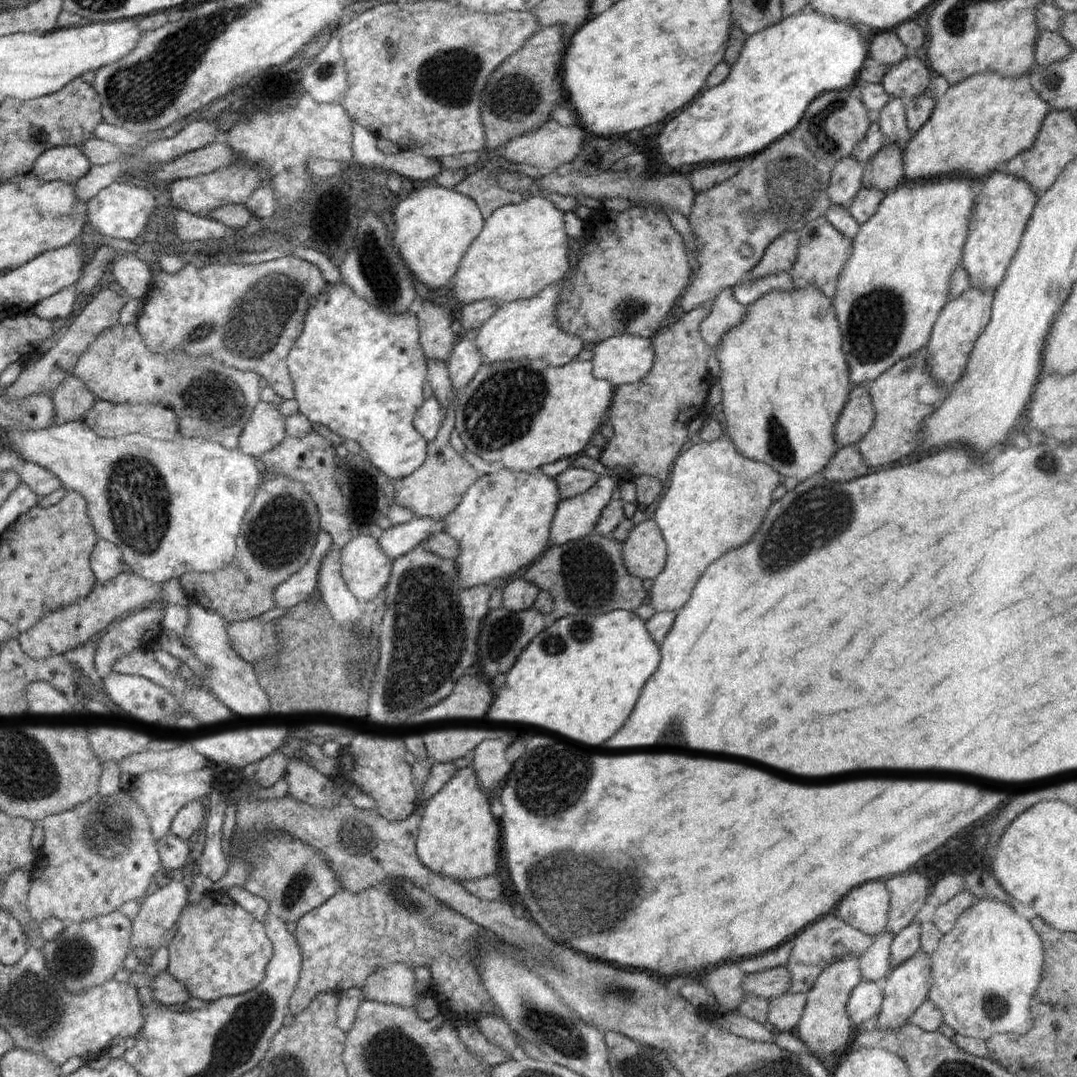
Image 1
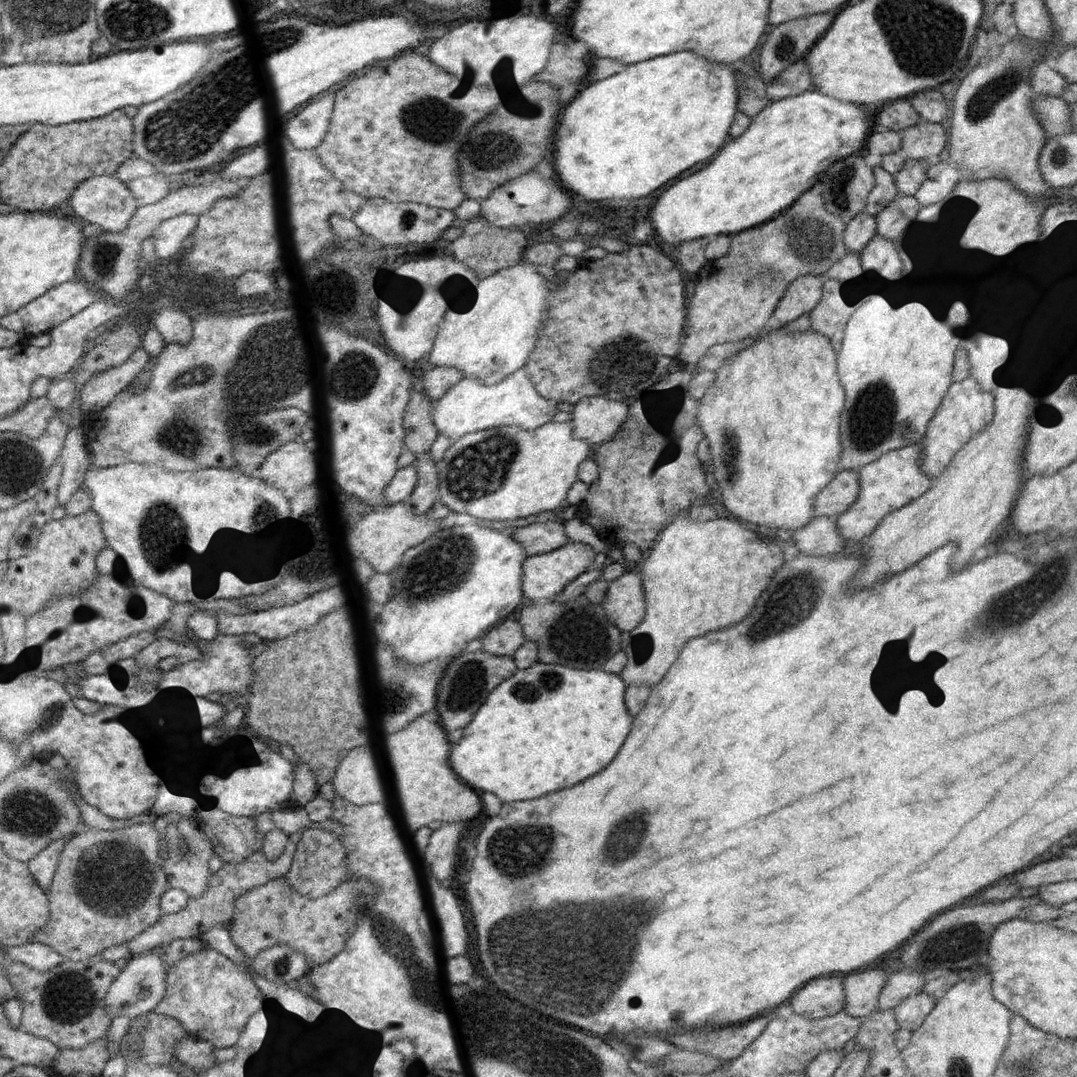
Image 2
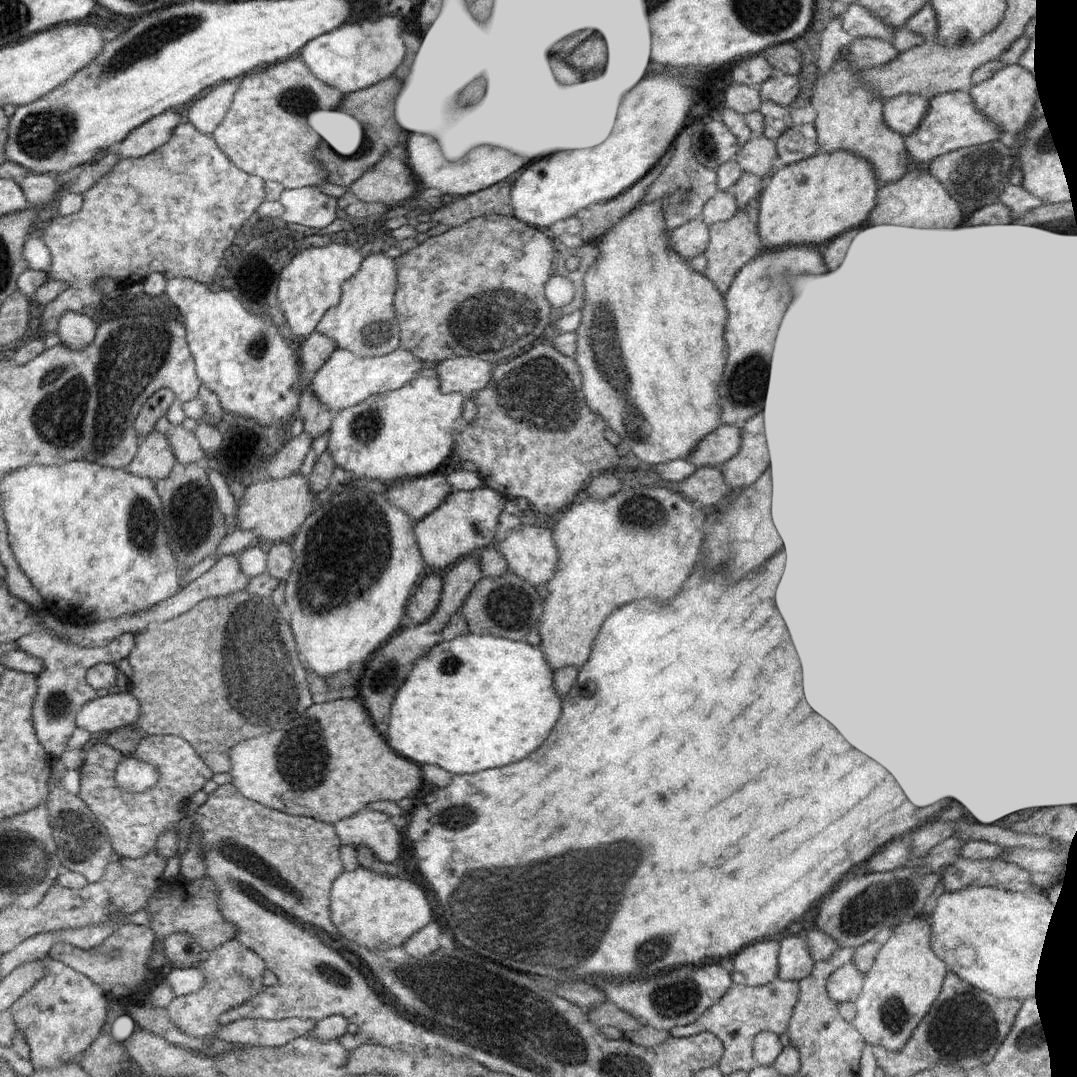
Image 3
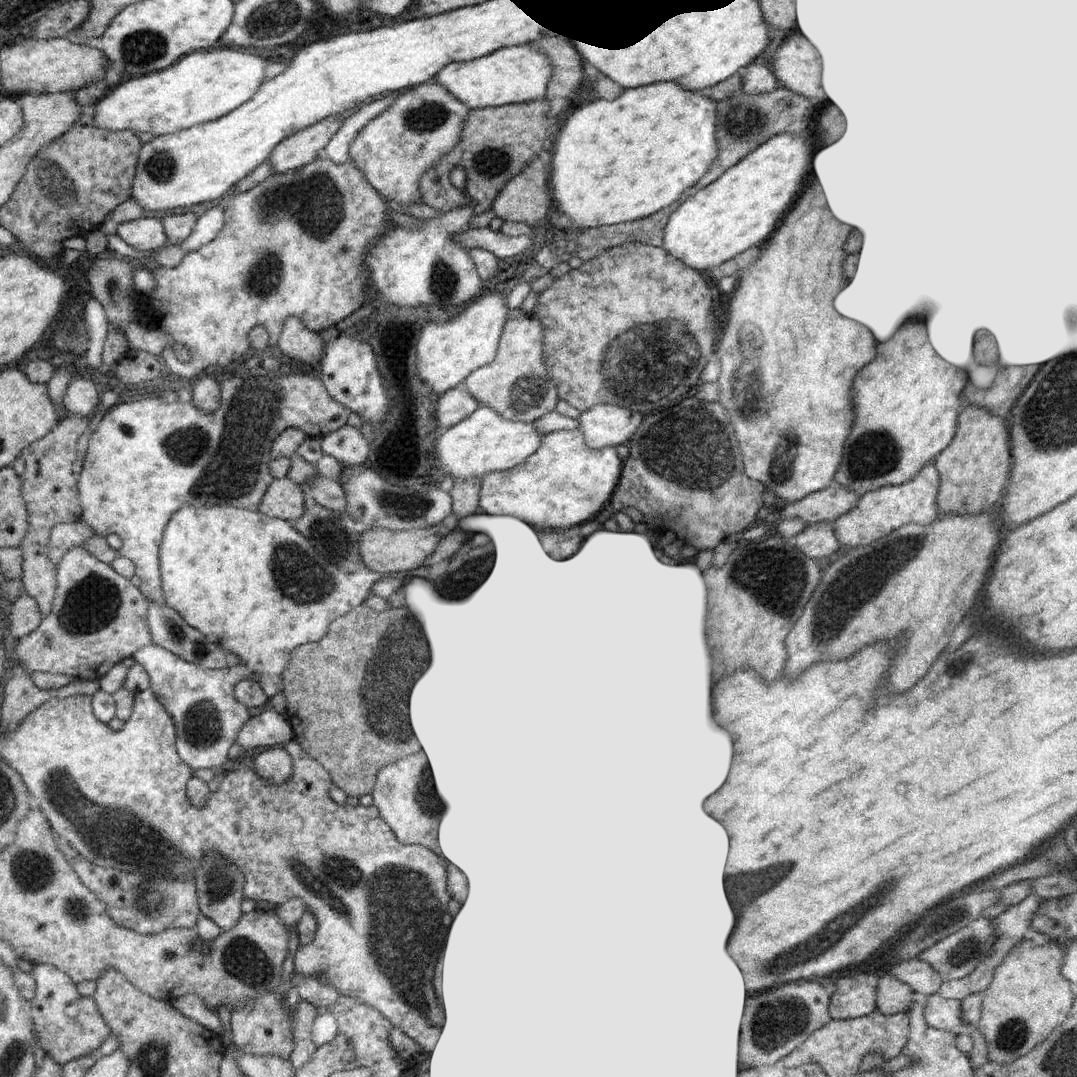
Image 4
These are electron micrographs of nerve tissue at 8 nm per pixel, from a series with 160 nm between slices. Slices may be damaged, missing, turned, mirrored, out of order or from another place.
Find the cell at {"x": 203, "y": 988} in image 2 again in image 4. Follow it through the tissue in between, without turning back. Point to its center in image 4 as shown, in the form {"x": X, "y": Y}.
{"x": 192, "y": 1006}

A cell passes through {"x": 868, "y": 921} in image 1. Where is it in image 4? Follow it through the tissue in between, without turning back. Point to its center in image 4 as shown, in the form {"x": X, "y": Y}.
{"x": 855, "y": 996}

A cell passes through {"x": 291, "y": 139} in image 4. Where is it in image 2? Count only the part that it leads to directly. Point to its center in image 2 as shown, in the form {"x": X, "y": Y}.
{"x": 252, "y": 164}

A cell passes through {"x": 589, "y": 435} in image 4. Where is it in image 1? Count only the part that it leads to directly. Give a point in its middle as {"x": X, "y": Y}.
{"x": 625, "y": 360}

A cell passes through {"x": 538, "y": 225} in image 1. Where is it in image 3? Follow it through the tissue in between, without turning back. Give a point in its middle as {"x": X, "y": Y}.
{"x": 364, "y": 323}

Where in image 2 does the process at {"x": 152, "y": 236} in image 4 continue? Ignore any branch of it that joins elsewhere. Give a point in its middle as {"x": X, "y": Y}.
{"x": 104, "y": 201}

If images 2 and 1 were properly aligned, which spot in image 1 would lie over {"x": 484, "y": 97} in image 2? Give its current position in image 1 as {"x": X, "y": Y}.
{"x": 473, "y": 46}

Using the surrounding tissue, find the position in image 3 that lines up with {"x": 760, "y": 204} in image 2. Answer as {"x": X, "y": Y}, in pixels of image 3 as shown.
{"x": 631, "y": 167}

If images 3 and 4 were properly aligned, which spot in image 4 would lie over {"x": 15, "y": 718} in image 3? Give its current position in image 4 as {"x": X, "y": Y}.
{"x": 161, "y": 737}

